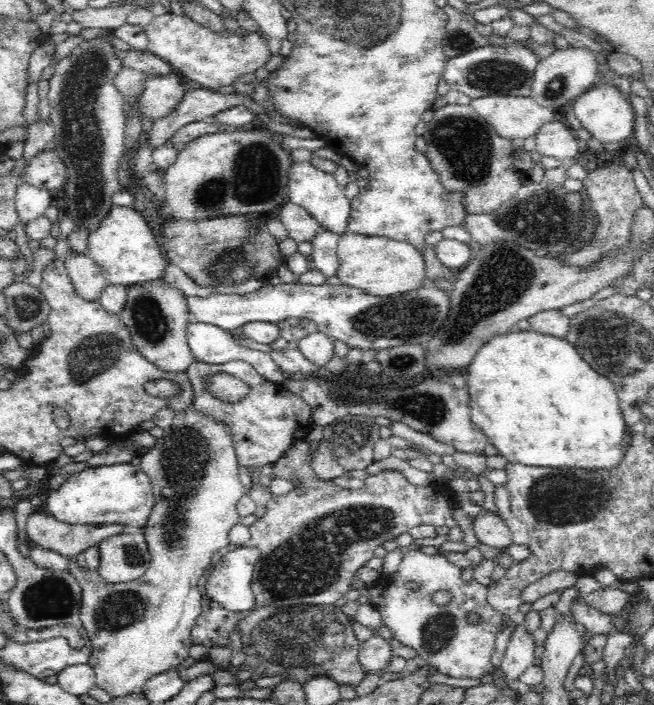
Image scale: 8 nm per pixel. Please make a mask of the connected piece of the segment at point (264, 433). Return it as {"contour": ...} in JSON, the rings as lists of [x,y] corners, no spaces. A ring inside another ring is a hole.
{"contour":[[[197,361],[189,367],[187,374],[195,395],[190,408],[198,410],[199,414],[211,414],[215,419],[226,419],[227,427],[230,427],[230,432],[233,434],[238,466],[245,466],[248,471],[252,467],[254,472],[259,471],[265,464],[272,465],[296,442],[306,439],[312,430],[312,414],[306,402],[296,397],[290,390],[266,381],[249,363],[231,361],[214,365]],[[217,373],[230,374],[230,377],[240,379],[250,387],[250,390],[244,398],[238,399],[238,402],[225,402],[214,398],[214,395],[207,390],[207,381]]]}

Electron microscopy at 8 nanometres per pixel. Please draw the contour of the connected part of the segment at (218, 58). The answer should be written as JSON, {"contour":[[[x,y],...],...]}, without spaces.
{"contour":[[[174,13],[164,14],[164,16],[156,16],[145,26],[146,35],[148,35],[147,50],[166,61],[174,70],[174,72],[182,74],[184,77],[188,77],[189,80],[198,82],[203,88],[216,91],[220,86],[228,86],[242,75],[248,73],[254,73],[258,68],[264,66],[269,60],[271,50],[265,43],[266,35],[264,32],[245,32],[242,29],[242,35],[229,34],[228,35],[216,35],[216,33],[208,30],[208,28],[196,23],[192,18],[188,16],[179,16]]]}

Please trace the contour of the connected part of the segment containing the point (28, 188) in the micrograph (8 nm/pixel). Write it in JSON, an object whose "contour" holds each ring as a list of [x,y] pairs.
{"contour":[[[23,182],[17,186],[15,203],[19,221],[28,224],[44,215],[46,208],[52,204],[52,195],[49,190]]]}

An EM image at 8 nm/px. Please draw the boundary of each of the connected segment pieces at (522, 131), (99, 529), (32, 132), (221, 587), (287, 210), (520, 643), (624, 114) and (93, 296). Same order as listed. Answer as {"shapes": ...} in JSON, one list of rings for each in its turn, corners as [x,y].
{"shapes":[[[[494,94],[486,97],[471,99],[469,105],[475,115],[480,116],[494,127],[494,130],[502,136],[514,140],[514,138],[530,138],[536,135],[540,128],[554,121],[555,110],[540,106],[533,98],[519,96],[502,96]]],[[[31,513],[26,521],[26,541],[30,546],[53,550],[66,558],[75,558],[87,548],[110,535],[126,532],[123,525],[68,525],[47,514]]],[[[46,98],[39,100],[38,113],[39,120],[28,126],[28,138],[26,138],[23,149],[24,163],[28,164],[32,158],[41,154],[46,149],[46,144],[54,140],[54,127],[48,118],[51,106]]],[[[239,546],[221,556],[205,582],[205,591],[213,602],[232,612],[250,612],[255,606],[251,590],[259,550]]],[[[286,200],[280,207],[278,213],[288,237],[298,242],[311,242],[314,236],[321,230],[318,221],[311,217],[311,214],[302,207]]],[[[518,624],[514,630],[509,644],[500,664],[504,679],[514,682],[520,675],[534,664],[535,639],[532,634]]],[[[594,84],[590,90],[576,98],[572,108],[581,122],[581,127],[585,128],[592,138],[596,138],[603,145],[608,142],[624,143],[632,136],[635,123],[635,111],[628,101],[627,94],[623,94],[617,86]]],[[[71,250],[63,258],[76,292],[88,302],[98,301],[102,290],[109,282],[99,273],[95,262],[87,254],[71,252]]]]}

